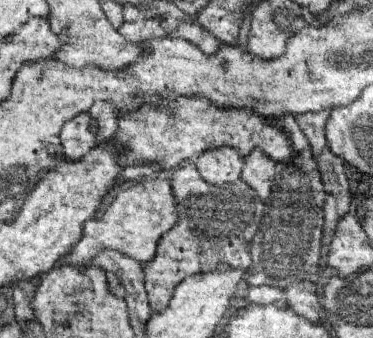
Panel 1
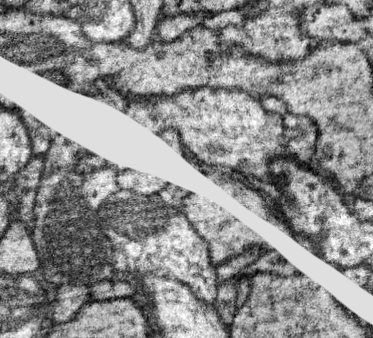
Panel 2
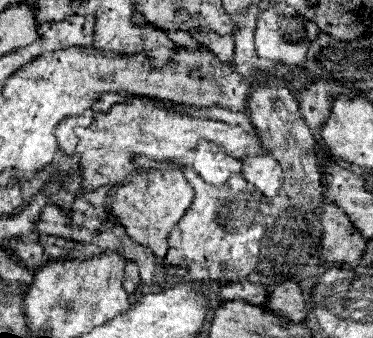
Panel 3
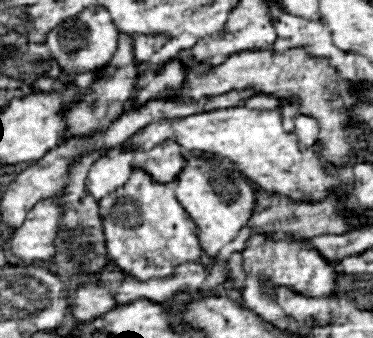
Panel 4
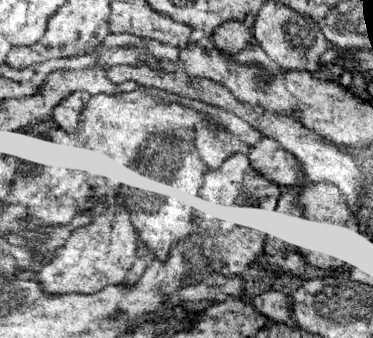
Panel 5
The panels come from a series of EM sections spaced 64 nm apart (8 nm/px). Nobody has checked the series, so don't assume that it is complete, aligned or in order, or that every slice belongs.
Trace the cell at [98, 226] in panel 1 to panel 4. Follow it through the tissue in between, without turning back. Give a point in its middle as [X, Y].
[218, 199]

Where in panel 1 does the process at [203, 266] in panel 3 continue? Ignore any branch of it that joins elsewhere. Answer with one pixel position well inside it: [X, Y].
[215, 224]

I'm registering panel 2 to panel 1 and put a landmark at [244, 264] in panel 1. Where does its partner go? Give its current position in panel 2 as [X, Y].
[123, 262]

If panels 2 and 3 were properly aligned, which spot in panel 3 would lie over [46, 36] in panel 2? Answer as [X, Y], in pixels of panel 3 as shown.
[330, 49]

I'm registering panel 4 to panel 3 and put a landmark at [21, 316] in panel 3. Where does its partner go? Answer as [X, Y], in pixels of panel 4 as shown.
[351, 316]

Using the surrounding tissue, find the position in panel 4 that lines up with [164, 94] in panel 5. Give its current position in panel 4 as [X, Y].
[210, 111]

